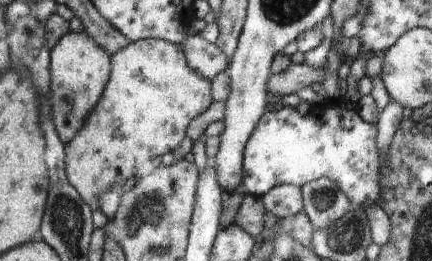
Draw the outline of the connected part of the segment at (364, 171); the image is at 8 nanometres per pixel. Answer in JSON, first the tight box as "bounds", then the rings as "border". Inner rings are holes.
{"bounds":[243,105,381,207],"border":[[[326,105],[325,111],[321,117],[301,116],[295,108],[289,106],[283,106],[280,110],[266,111],[263,115],[263,119],[257,124],[255,131],[252,133],[251,139],[247,143],[247,149],[244,152],[244,173],[243,173],[243,189],[247,193],[254,195],[255,197],[265,196],[269,191],[281,184],[293,184],[297,187],[303,187],[310,181],[317,178],[329,178],[338,183],[339,189],[342,189],[343,193],[349,198],[349,201],[354,207],[370,206],[371,204],[378,203],[380,201],[381,190],[381,163],[379,157],[379,150],[376,146],[376,133],[378,132],[376,123],[368,123],[363,120],[358,114],[357,109],[345,107],[345,106],[333,106]]]}

